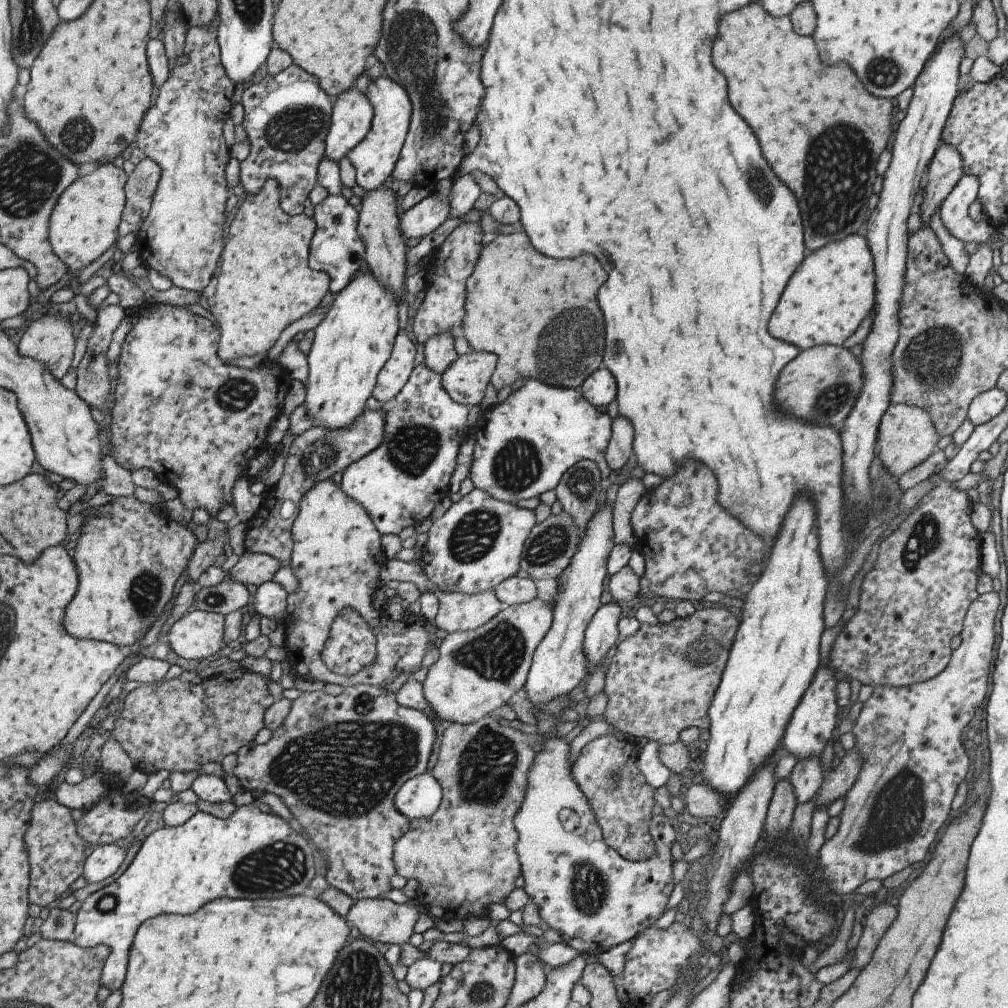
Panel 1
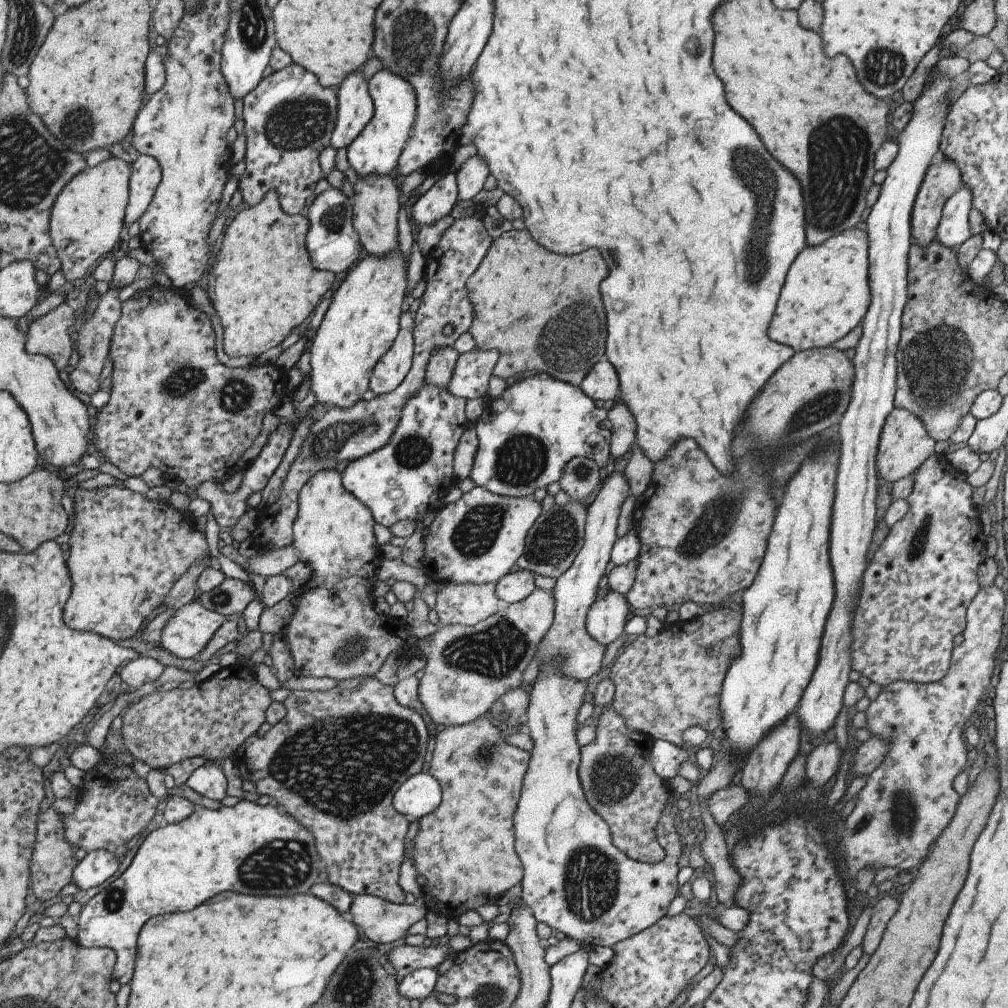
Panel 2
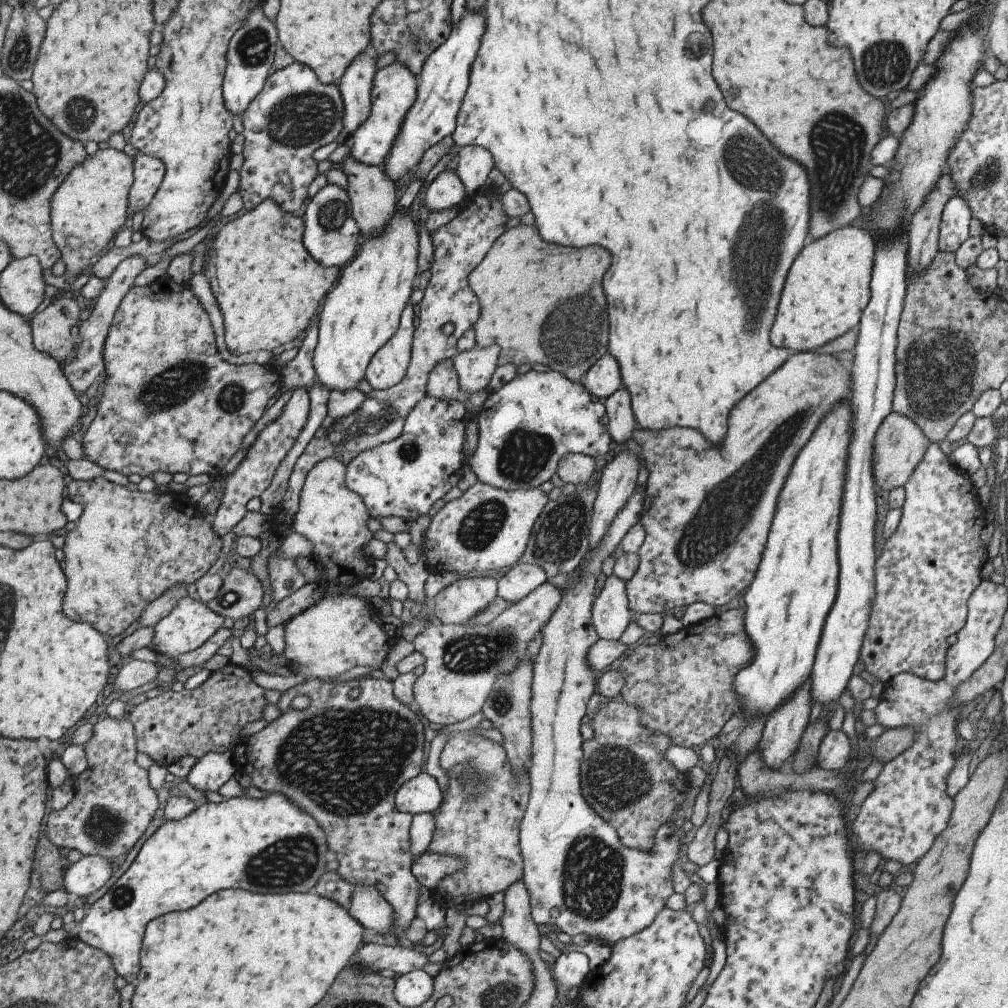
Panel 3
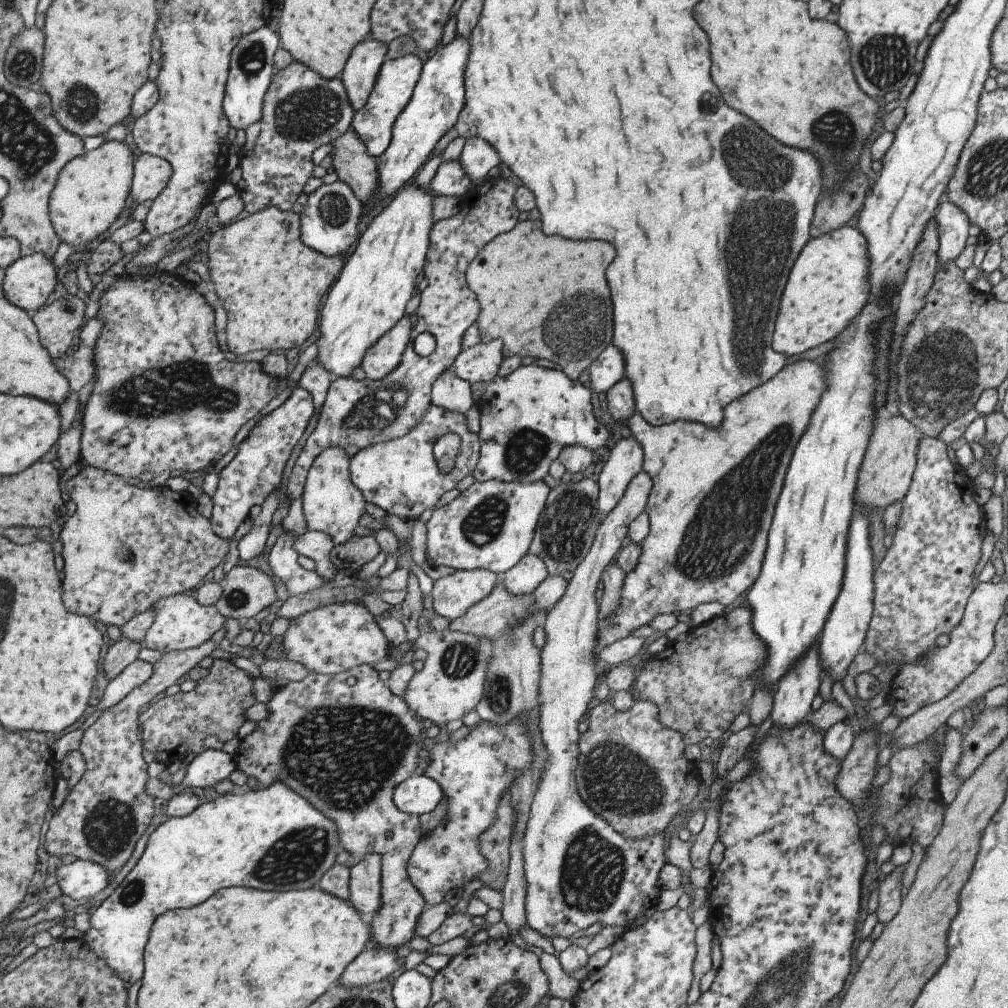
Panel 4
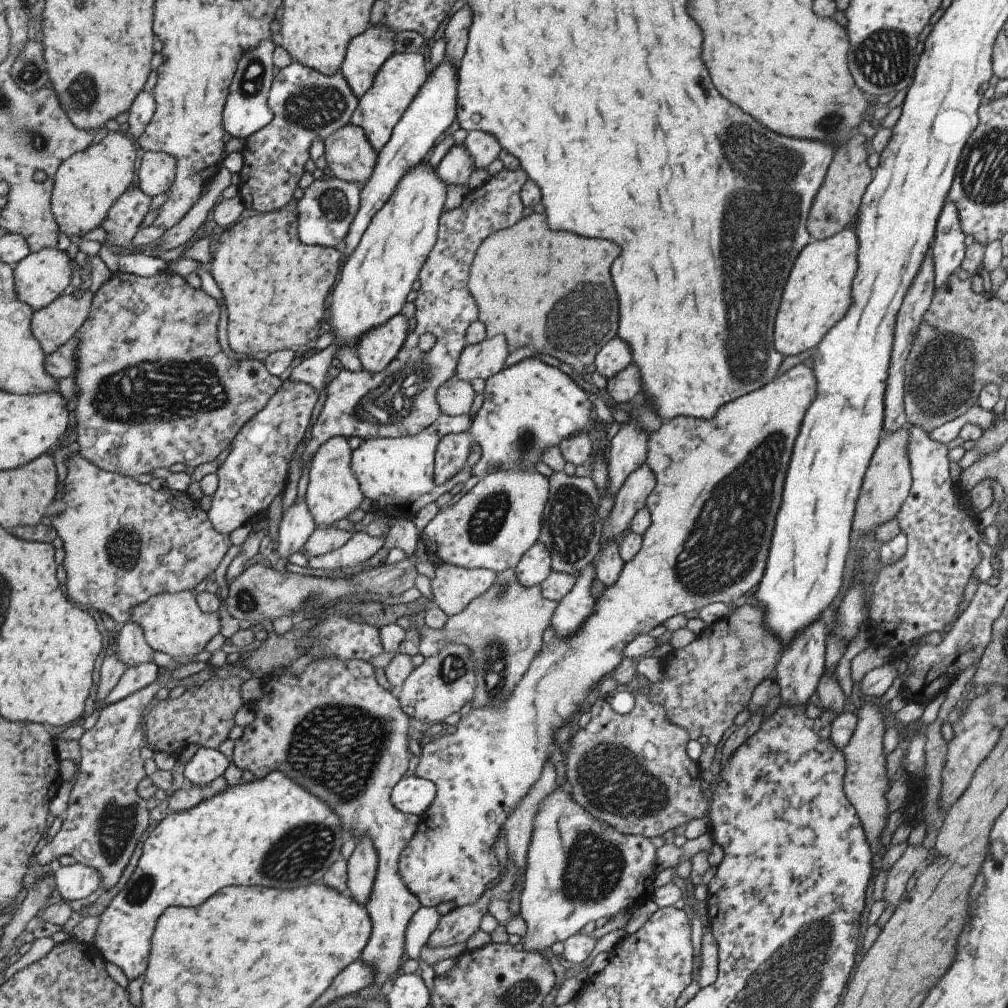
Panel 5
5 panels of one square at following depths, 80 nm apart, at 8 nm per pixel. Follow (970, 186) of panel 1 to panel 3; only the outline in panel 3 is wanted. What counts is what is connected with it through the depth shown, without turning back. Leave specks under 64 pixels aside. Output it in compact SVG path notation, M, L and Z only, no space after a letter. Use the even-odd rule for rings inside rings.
M958 195L951 197L943 205L938 226L938 250L954 253L968 238L967 226L970 219L967 203Z

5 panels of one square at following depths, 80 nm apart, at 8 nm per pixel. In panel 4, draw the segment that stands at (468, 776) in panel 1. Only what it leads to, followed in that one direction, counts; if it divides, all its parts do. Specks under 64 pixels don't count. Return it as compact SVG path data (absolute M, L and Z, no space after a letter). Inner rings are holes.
M507 790L498 800L496 821L480 835L478 840L480 853L484 856L484 859L488 860L488 867L482 873L479 873L475 879L478 878L480 881L485 882L485 884L489 885L489 888L494 890L501 890L501 886L504 883L508 869L510 836L514 835L514 812L511 810L509 799L510 794Z

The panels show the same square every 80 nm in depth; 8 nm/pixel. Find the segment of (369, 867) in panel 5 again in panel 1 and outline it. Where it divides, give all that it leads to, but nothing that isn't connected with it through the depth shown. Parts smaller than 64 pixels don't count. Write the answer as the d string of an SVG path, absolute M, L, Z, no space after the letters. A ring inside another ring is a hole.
M356 899L348 908L344 916L347 924L357 928L359 934L367 940L380 942L381 944L398 944L408 942L408 938L414 932L414 924L417 922L419 905L410 901L394 903L389 899Z

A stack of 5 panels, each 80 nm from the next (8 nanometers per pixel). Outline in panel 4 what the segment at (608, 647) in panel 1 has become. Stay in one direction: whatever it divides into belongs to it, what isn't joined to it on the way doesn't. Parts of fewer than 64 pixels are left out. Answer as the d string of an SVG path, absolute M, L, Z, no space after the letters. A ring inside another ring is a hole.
M614 561L613 563L607 563L606 567L601 573L601 584L603 584L602 597L600 598L598 605L598 618L600 622L609 615L614 615L614 608L618 605L620 597L620 588L624 572L620 569L620 566Z

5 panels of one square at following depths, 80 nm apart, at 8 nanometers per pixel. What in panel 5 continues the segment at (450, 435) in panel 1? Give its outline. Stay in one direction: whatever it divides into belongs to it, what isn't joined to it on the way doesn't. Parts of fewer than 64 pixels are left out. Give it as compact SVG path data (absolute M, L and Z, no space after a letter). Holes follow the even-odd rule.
M444 413L435 416L427 428L419 434L405 437L369 436L350 455L350 468L361 495L370 500L374 509L388 518L411 521L422 506L434 502L444 492L450 491L455 484L465 482L472 476L471 468L480 456L479 446L474 445L464 468L459 468L449 480L436 484L434 480L434 454L437 442L446 434L467 432L471 426L467 415L450 416Z

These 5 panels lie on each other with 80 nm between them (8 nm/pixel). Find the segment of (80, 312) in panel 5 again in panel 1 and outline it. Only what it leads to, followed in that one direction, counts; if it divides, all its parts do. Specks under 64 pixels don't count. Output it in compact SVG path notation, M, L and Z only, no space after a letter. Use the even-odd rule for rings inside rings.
M58 311L32 320L18 342L18 353L41 361L46 369L61 380L69 370L73 352L73 336L67 315Z

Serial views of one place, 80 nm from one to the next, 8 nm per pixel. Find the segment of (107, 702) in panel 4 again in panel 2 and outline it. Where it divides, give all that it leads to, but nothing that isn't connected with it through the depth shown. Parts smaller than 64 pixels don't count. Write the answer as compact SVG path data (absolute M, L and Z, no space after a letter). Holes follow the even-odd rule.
M137 657L125 662L118 670L124 688L135 690L145 682L153 682L159 678L164 667L150 657Z

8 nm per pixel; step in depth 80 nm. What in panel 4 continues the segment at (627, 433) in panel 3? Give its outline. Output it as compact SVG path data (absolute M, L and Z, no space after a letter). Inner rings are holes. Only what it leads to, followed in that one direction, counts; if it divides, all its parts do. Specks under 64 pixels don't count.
M625 376L621 377L613 386L606 390L606 408L609 421L626 424L626 418L635 410L631 384Z

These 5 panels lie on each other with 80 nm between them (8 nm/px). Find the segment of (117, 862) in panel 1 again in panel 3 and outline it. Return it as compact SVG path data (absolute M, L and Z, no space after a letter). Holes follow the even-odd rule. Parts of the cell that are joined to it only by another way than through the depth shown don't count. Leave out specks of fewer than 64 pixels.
M97 855L81 857L77 862L67 864L62 872L62 886L69 895L89 896L99 890L109 878L109 861Z

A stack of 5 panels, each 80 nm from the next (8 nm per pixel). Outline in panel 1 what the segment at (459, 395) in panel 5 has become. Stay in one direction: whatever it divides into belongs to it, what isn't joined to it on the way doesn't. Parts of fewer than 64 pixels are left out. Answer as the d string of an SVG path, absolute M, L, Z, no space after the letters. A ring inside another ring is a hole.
M435 335L423 344L423 364L432 373L443 375L447 367L458 357L452 345L454 336Z

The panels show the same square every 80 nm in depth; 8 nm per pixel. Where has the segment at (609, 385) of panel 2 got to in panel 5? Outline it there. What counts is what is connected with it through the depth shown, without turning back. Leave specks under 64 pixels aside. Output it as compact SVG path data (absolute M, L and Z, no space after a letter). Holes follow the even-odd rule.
M611 338L595 356L593 365L595 372L605 380L611 380L615 374L625 370L625 366L631 362L631 350L621 338Z

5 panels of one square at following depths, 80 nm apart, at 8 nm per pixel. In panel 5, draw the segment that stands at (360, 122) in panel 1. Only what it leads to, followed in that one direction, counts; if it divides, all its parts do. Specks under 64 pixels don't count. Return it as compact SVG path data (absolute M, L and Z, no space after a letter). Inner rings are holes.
M369 26L347 44L339 72L357 100L371 88L375 74L393 53L392 40L389 28Z

